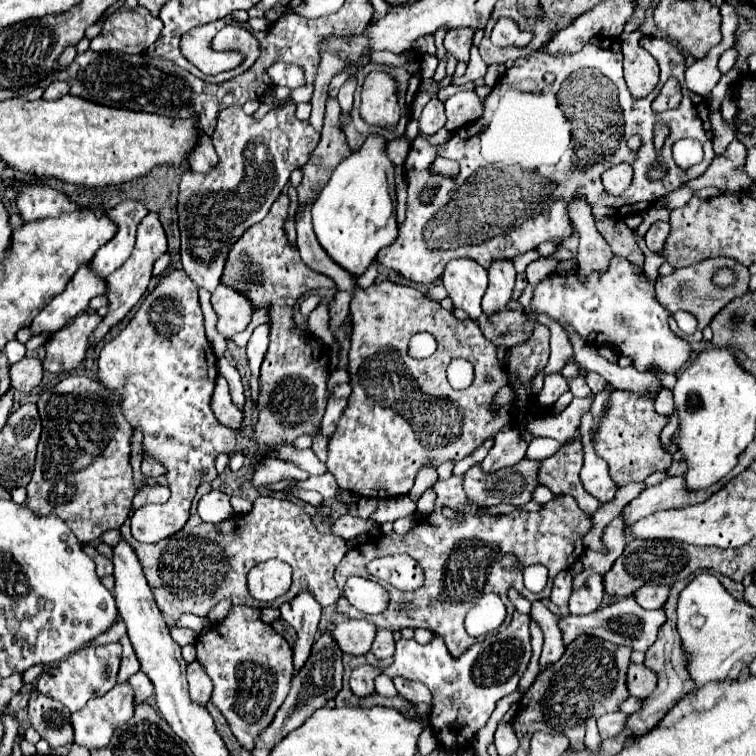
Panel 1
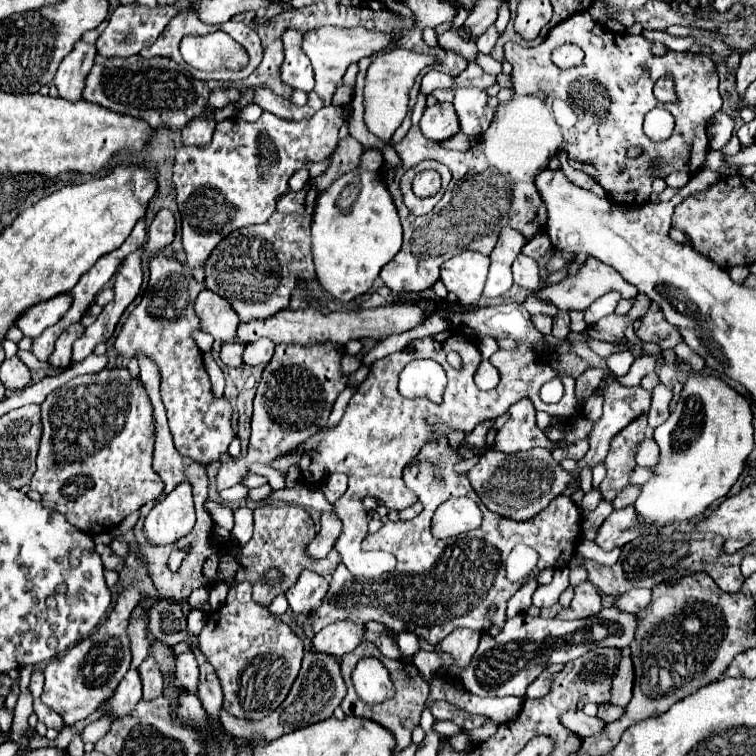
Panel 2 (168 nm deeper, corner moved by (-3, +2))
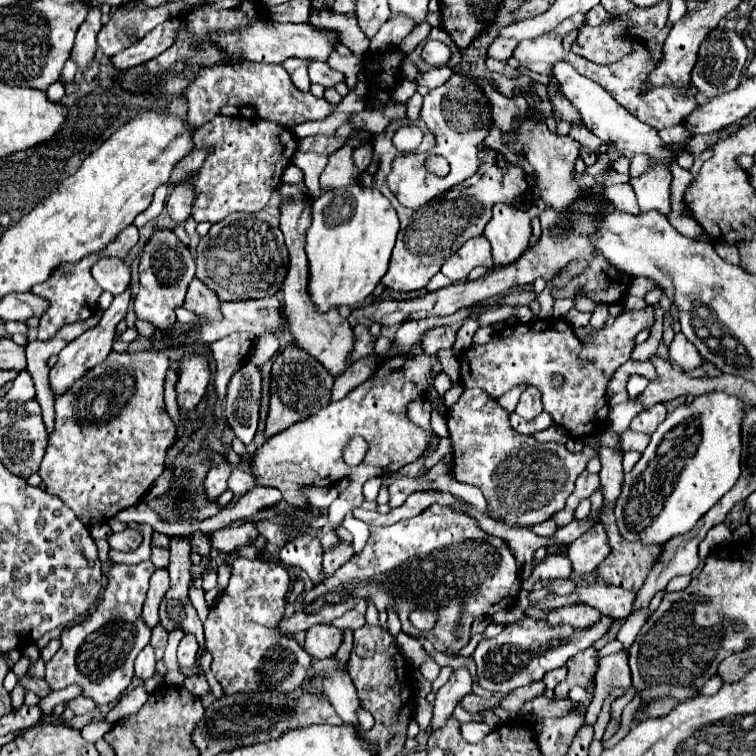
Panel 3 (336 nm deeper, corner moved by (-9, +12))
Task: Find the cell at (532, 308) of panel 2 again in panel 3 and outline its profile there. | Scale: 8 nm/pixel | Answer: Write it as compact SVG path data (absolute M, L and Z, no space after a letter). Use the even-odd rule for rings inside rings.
M570 298L555 299L553 305L553 317L564 319L573 307L574 302Z

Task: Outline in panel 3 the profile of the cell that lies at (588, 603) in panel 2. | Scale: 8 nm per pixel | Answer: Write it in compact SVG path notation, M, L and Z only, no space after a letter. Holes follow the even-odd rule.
M572 606L572 608L562 608L560 612L548 614L546 622L550 626L562 626L570 624L574 628L590 628L600 620L600 612L594 608L584 608L584 606Z

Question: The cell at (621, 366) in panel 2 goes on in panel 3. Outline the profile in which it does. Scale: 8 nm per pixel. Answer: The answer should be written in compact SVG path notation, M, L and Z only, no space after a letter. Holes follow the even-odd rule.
M632 376L632 380L628 380L628 396L630 396L630 398L640 396L640 394L644 392L646 384L648 384L646 378L642 378L642 376Z

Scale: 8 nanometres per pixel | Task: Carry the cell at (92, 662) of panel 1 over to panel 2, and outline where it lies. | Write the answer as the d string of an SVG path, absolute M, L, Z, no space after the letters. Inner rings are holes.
M136 586L124 588L108 620L94 634L90 634L90 638L84 638L82 642L78 642L78 646L72 646L62 658L52 660L44 668L46 684L40 700L54 712L58 712L64 718L64 724L74 724L90 716L102 700L110 698L110 694L116 690L116 686L128 672L132 656L130 656L130 642L126 638L126 626L128 626L128 616L136 608L138 600L140 600L140 590Z

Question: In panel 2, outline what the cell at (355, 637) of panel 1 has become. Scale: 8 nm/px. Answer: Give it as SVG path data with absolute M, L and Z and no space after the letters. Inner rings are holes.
M334 622L320 632L316 632L312 640L312 650L334 654L334 656L344 656L352 652L356 646L364 642L364 632L366 628L356 622Z

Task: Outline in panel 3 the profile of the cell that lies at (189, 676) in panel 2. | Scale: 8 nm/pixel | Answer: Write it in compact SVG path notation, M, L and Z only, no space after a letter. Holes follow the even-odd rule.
M184 632L184 638L178 644L178 664L182 668L194 666L196 664L196 652L198 652L198 642L192 634Z

